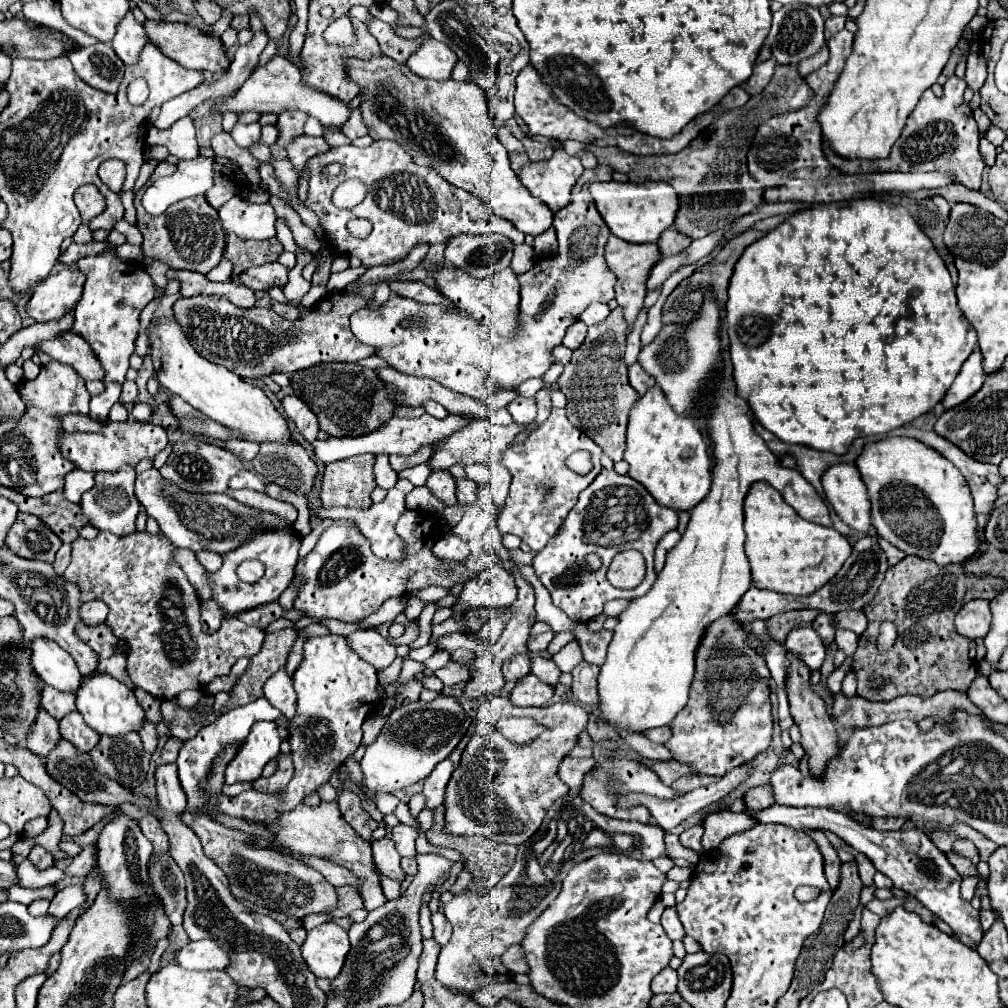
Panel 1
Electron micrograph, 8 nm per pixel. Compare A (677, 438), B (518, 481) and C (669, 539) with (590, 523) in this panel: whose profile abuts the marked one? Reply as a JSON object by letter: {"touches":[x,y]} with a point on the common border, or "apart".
{"A":{"touches":[650,494]},"B":{"touches":[569,511]},"C":{"touches":[654,549]}}

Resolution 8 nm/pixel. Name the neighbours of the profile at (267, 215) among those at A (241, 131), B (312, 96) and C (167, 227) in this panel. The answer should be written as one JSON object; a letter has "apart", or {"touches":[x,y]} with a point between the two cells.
{"A":"apart","B":"apart","C":{"touches":[220,220]}}

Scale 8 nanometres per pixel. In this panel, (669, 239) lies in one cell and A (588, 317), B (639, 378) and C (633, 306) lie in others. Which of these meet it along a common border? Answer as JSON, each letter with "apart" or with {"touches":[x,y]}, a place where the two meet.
{"A":"apart","B":"apart","C":{"touches":[659,249]}}

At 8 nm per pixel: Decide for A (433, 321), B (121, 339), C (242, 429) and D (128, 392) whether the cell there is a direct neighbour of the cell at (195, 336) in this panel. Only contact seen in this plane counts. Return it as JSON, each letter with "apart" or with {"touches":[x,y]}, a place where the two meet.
{"A":{"touches":[354,334]},"B":"apart","C":{"touches":[205,357]},"D":"apart"}

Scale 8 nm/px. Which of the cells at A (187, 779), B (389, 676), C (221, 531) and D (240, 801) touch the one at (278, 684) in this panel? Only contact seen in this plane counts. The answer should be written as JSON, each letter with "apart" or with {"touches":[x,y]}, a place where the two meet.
{"A":{"touches":[272,706]},"B":"apart","C":"apart","D":{"touches":[296,698]}}

